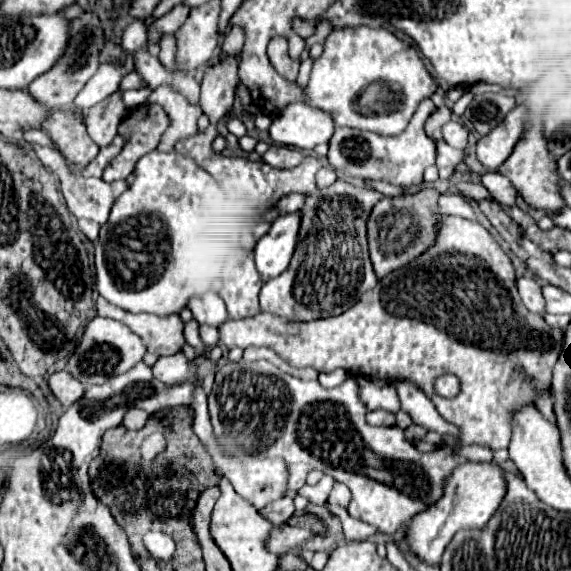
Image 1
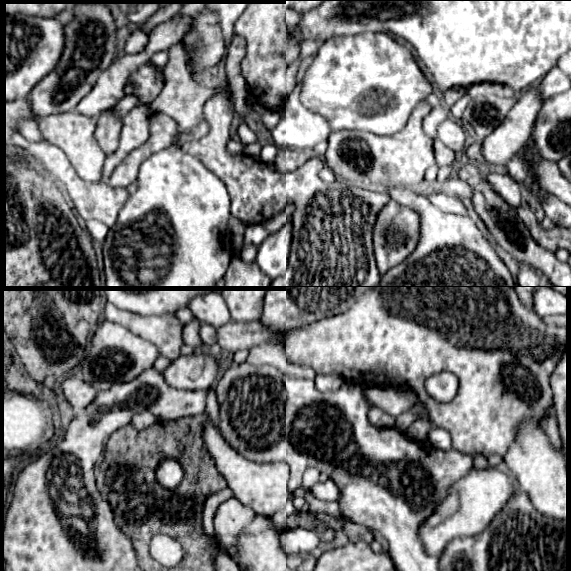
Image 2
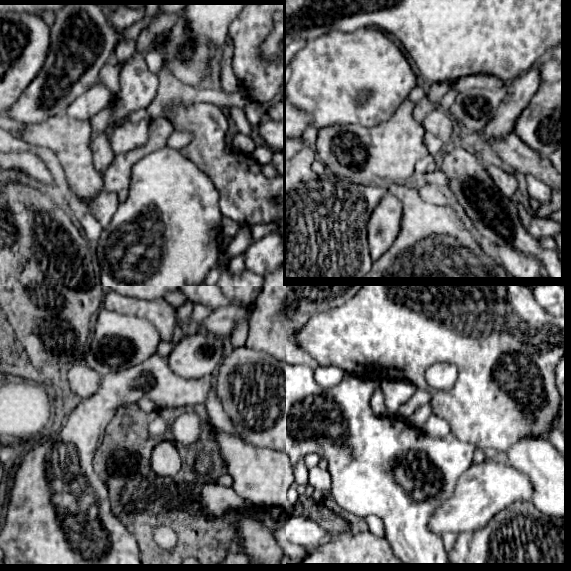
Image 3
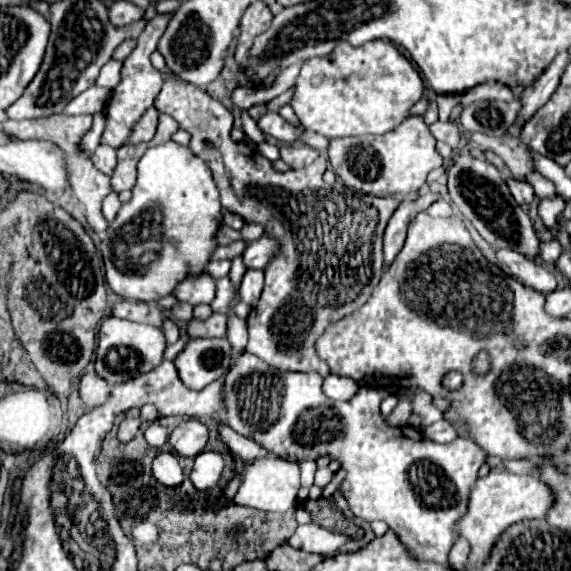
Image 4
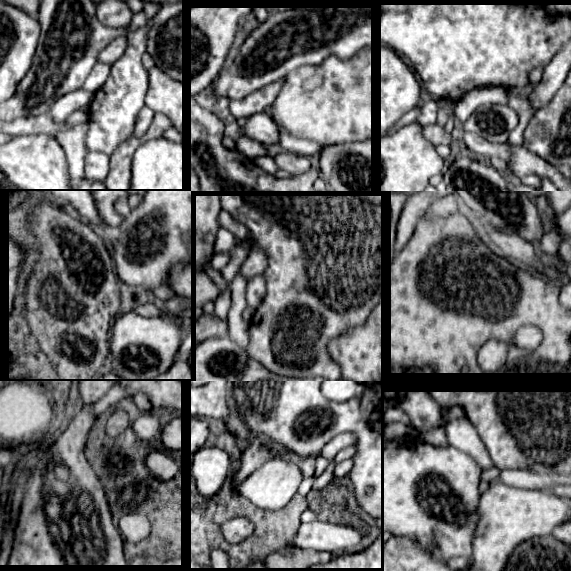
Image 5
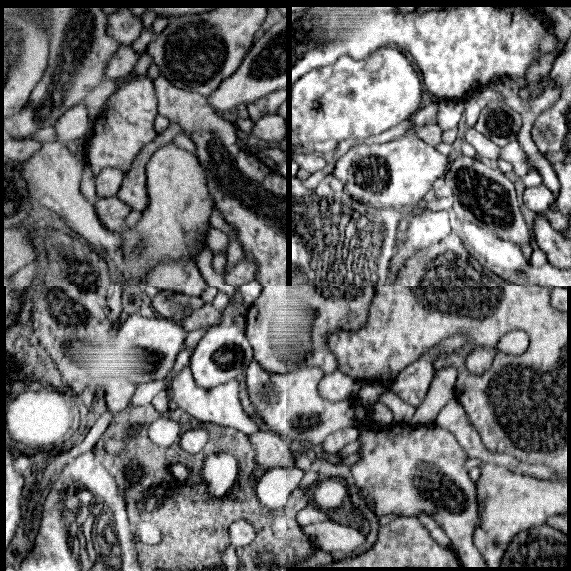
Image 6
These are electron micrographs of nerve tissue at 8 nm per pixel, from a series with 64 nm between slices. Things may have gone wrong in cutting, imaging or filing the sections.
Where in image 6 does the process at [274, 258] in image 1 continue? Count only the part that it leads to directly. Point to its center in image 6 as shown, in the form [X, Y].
[237, 278]

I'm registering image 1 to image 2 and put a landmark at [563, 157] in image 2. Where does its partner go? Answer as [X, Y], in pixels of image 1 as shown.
[564, 157]

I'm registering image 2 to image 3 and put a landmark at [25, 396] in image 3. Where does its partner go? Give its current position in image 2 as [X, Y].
[29, 409]

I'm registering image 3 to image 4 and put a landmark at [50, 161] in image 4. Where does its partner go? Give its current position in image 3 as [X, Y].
[47, 166]

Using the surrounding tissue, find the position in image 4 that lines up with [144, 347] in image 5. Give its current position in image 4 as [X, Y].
[136, 349]

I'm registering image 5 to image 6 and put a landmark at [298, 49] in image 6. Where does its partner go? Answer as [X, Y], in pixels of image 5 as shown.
[282, 50]

